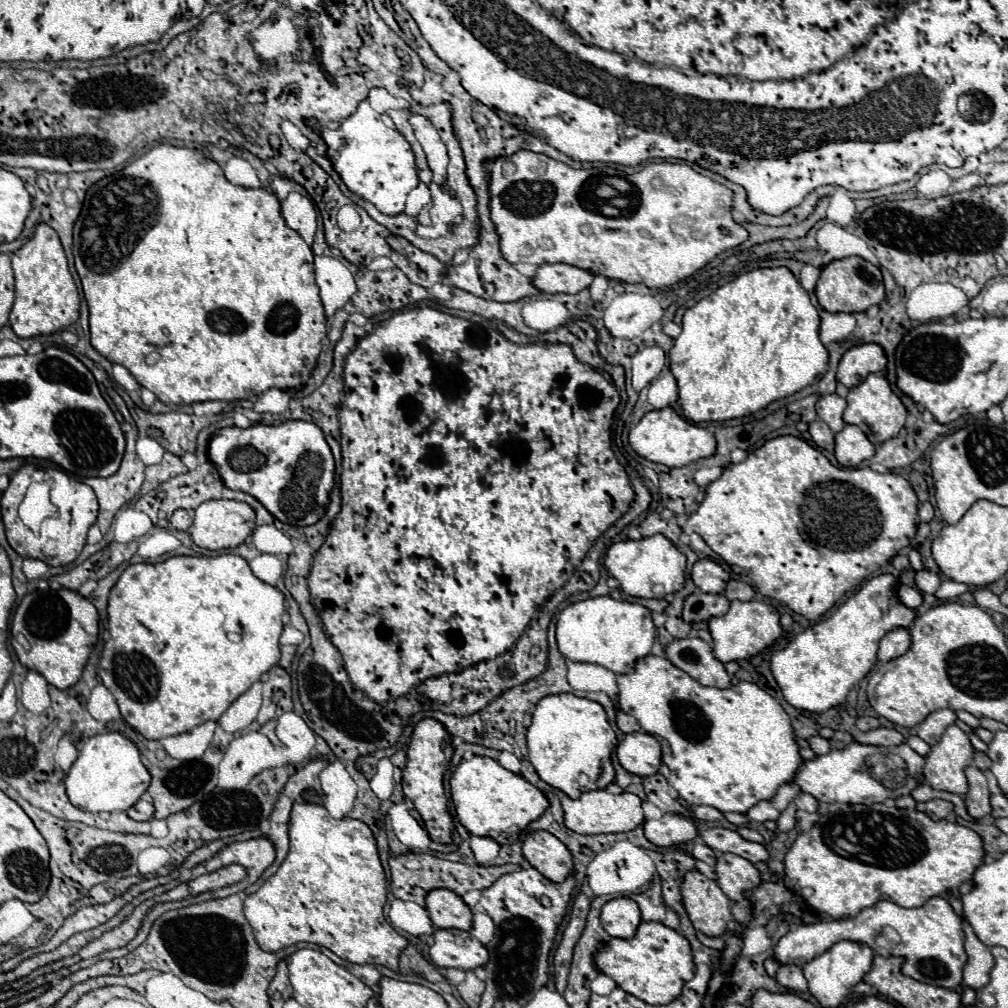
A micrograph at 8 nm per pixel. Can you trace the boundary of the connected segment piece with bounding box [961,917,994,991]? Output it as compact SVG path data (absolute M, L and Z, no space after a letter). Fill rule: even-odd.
M961 918L962 927L965 934L965 951L968 955L968 963L964 967L964 985L972 987L972 989L980 989L990 981L990 971L994 967L994 957L990 953L990 949L978 941L978 937L972 933L972 927Z

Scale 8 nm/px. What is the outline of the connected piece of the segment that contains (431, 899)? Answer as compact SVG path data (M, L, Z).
M432 889L426 895L426 909L432 923L440 929L462 929L470 931L472 911L460 899L460 895L448 889Z

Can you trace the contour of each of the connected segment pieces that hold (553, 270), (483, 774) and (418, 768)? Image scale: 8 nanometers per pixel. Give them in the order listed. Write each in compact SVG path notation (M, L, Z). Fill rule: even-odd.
M540 265L532 277L532 285L542 293L578 293L592 283L592 273L572 265Z
M472 757L470 761L462 761L452 773L450 795L456 807L458 821L472 835L490 837L500 845L516 843L520 831L524 831L550 807L540 789L528 783L522 775L504 769L490 757Z
M422 719L412 733L412 743L408 747L408 761L404 767L402 787L404 795L414 803L416 811L420 813L428 835L432 841L438 843L452 843L452 817L448 813L448 797L444 791L444 771L450 765L454 755L454 747L450 741L450 733L446 727L436 719Z

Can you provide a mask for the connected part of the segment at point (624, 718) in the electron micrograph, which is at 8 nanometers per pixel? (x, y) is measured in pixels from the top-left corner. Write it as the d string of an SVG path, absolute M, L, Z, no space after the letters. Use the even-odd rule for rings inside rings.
M618 713L616 715L616 725L622 733L634 733L634 731L640 731L640 725L638 721L632 717L632 715L626 715L626 713Z

